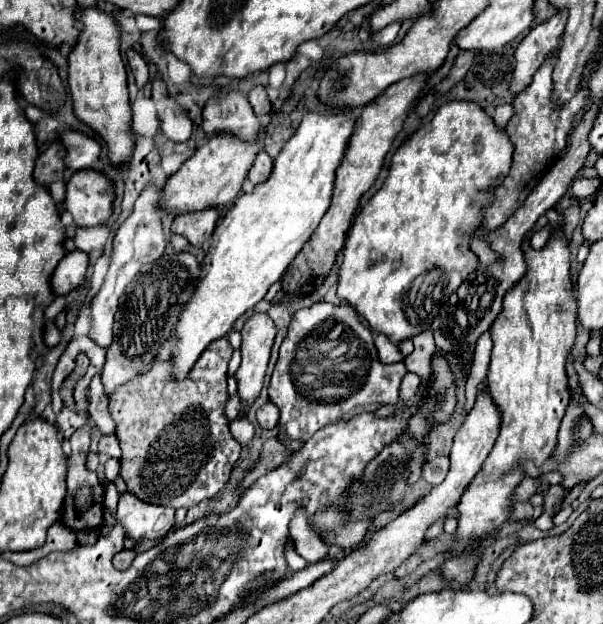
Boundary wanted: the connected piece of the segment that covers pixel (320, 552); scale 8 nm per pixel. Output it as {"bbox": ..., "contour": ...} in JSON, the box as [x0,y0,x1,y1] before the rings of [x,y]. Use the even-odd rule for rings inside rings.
{"bbox":[290,509,328,563],"contour":[[[300,509],[296,513],[296,517],[292,519],[290,533],[296,541],[298,555],[302,555],[308,563],[318,563],[318,561],[324,561],[328,557],[328,545],[324,541],[320,541],[320,537],[314,535],[314,531],[308,529],[304,509]]]}

